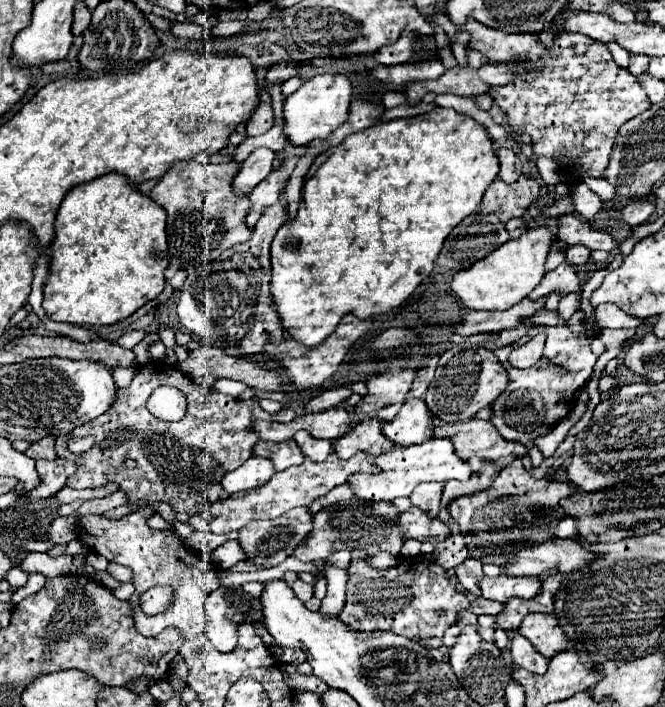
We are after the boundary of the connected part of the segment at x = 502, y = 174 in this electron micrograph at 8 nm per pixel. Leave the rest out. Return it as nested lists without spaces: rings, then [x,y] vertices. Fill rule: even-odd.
[[[499,148],[495,154],[497,154],[499,166],[501,166],[497,178],[507,184],[517,182],[517,178],[523,174],[523,164],[521,164],[519,156],[511,148]]]

